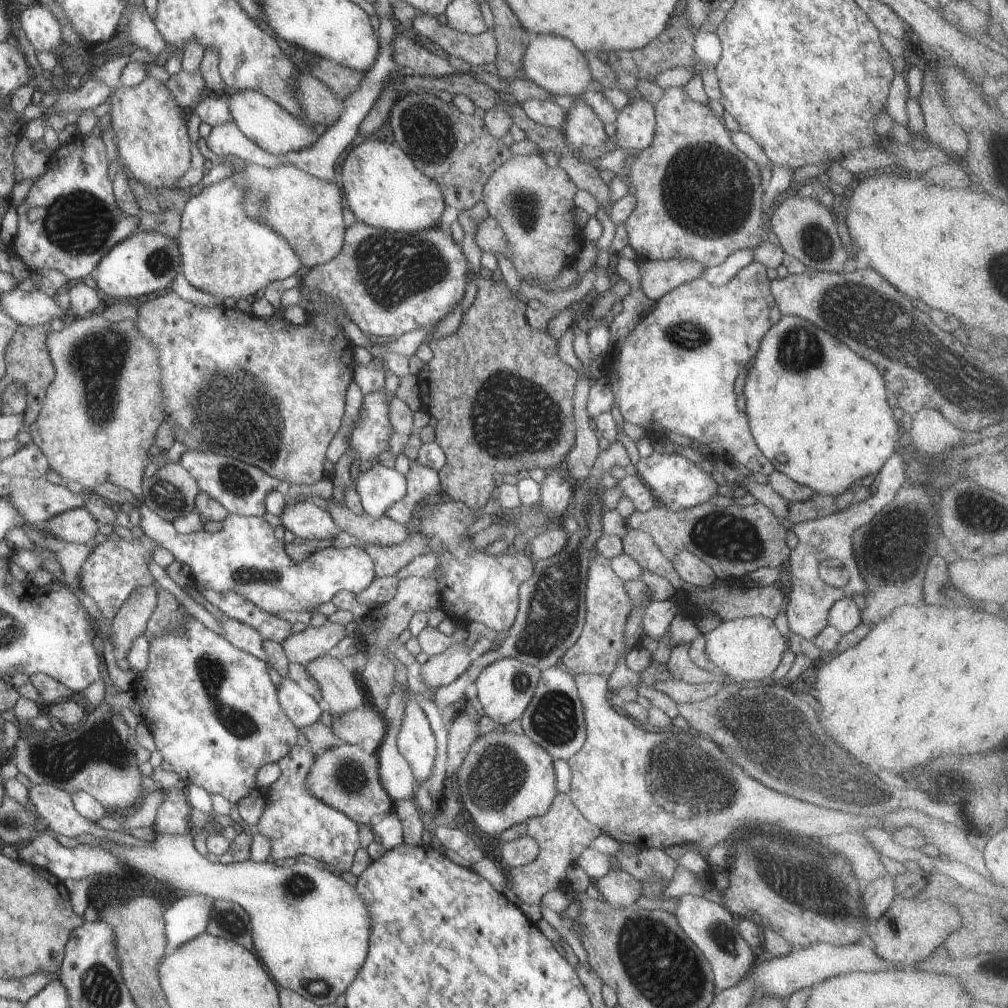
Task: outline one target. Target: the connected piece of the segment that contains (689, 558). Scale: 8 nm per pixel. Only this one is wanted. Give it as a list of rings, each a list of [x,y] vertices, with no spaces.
[[[680,550],[671,563],[679,577],[693,587],[710,587],[718,581],[706,562],[686,550]]]

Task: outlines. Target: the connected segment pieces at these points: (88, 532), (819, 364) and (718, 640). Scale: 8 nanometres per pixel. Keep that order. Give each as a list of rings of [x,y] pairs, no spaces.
[[[85,507],[58,514],[44,522],[44,529],[57,540],[86,544],[99,532],[99,523]]]
[[[782,315],[781,320],[776,322],[762,338],[760,350],[758,350],[758,354],[753,359],[750,368],[748,368],[748,376],[746,376],[746,385],[744,386],[743,394],[744,398],[746,398],[745,412],[756,446],[770,460],[775,471],[782,472],[787,478],[798,482],[798,484],[810,487],[815,493],[838,496],[847,488],[850,488],[850,486],[859,483],[865,476],[869,474],[878,475],[884,463],[895,452],[899,451],[900,447],[897,439],[899,437],[898,428],[900,424],[894,421],[892,415],[893,408],[889,405],[887,399],[888,388],[885,386],[882,372],[877,369],[877,366],[866,362],[860,356],[856,356],[848,346],[844,346],[842,342],[838,342],[830,334],[822,332],[821,328],[803,318],[793,315]]]
[[[762,616],[723,621],[718,628],[706,632],[704,638],[709,660],[721,674],[732,678],[735,686],[750,681],[769,681],[770,674],[778,668],[788,647],[773,620]]]

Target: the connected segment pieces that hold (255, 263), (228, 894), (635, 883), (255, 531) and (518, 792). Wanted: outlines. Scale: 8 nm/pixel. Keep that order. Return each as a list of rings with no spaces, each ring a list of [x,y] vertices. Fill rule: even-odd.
[[[234,171],[232,176],[204,186],[204,190],[198,196],[190,198],[181,210],[181,228],[177,237],[182,252],[182,275],[186,280],[194,288],[207,294],[222,300],[234,298],[236,302],[254,296],[258,290],[264,290],[274,280],[285,280],[302,271],[300,258],[294,252],[294,248],[286,242],[286,238],[282,238],[278,232],[274,232],[258,218],[252,220],[250,216],[246,216],[242,208],[244,190],[240,188],[240,179],[241,174]]]
[[[158,832],[151,843],[143,846],[124,846],[103,838],[98,848],[118,856],[124,864],[128,864],[130,872],[138,872],[148,880],[160,882],[166,891],[180,890],[189,895],[206,895],[212,900],[229,901],[240,905],[250,918],[252,952],[262,962],[279,988],[298,992],[302,998],[322,1007],[335,1004],[338,996],[346,993],[348,986],[354,982],[369,952],[372,922],[370,912],[366,910],[366,904],[356,892],[356,888],[340,875],[329,868],[322,870],[310,864],[291,861],[288,863],[245,861],[226,865],[212,863],[194,848],[190,834]]]
[[[620,868],[612,869],[593,884],[616,908],[631,907],[643,895],[642,882]]]
[[[148,506],[139,507],[141,520],[137,532],[146,532],[146,536],[153,536],[161,546],[170,551],[176,561],[190,568],[190,580],[193,585],[204,586],[208,590],[214,590],[218,594],[228,594],[236,592],[244,596],[248,602],[258,606],[260,610],[270,615],[276,615],[280,612],[302,611],[314,612],[319,606],[328,603],[336,596],[338,592],[349,591],[360,593],[366,590],[375,580],[374,562],[366,554],[363,546],[353,546],[349,548],[329,547],[314,552],[307,560],[303,562],[294,562],[286,554],[284,542],[274,536],[274,528],[260,517],[244,517],[234,514],[228,514],[222,520],[222,528],[219,532],[198,531],[190,534],[180,534],[173,528],[173,522],[162,520],[158,514],[155,514]]]
[[[501,728],[480,735],[458,768],[457,777],[464,808],[470,813],[475,826],[490,837],[498,837],[500,832],[512,828],[514,824],[525,823],[528,818],[544,815],[558,793],[552,756],[521,731],[511,733]]]

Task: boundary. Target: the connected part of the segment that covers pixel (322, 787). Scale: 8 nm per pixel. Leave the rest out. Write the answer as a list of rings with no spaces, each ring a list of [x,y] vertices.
[[[348,742],[323,753],[317,752],[315,758],[306,776],[306,790],[320,802],[342,812],[358,825],[368,825],[373,817],[388,815],[393,809],[394,802],[380,784],[379,764],[374,753],[368,754],[360,746]]]

